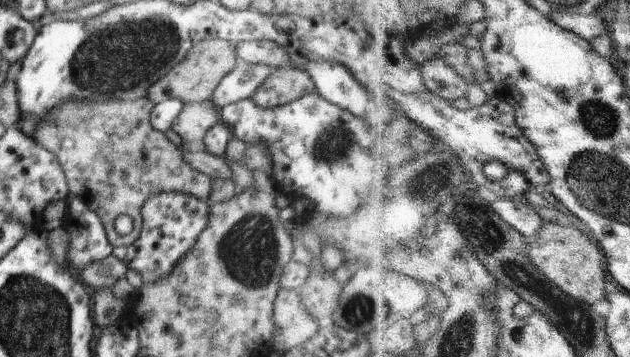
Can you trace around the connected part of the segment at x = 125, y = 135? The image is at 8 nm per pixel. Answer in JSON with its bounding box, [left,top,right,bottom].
[34,97,212,246]

